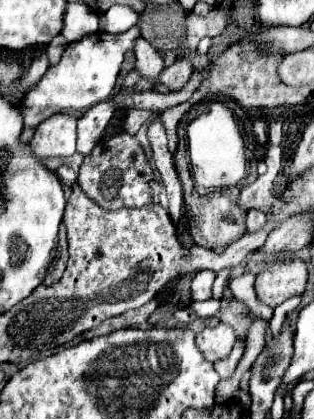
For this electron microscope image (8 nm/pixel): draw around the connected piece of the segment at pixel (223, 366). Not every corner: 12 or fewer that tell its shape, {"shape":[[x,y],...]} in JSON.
{"shape":[[237,339],[231,353],[214,363],[221,379],[233,375],[245,351],[245,339]]}

